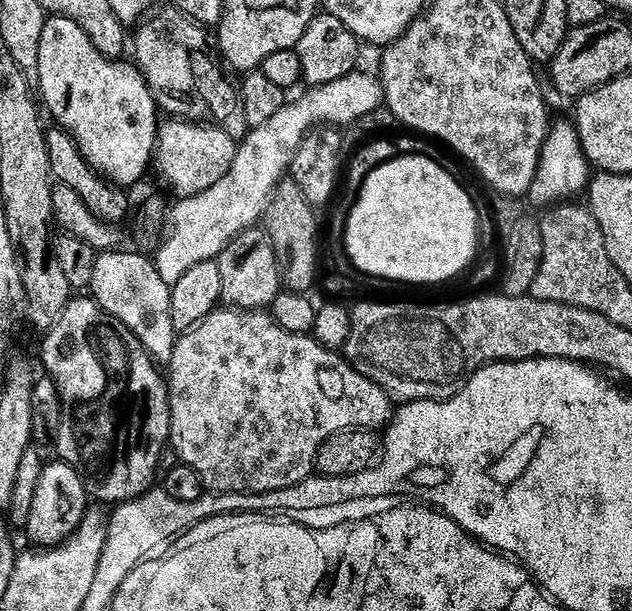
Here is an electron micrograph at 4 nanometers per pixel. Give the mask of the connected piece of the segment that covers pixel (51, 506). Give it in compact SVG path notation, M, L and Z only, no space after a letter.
M57 459L54 462L54 465L49 465L42 471L41 478L33 489L33 502L29 505L29 518L25 521L30 543L37 545L33 547L41 551L57 549L70 541L83 523L85 514L91 509L91 498L85 490L82 477L64 461Z

